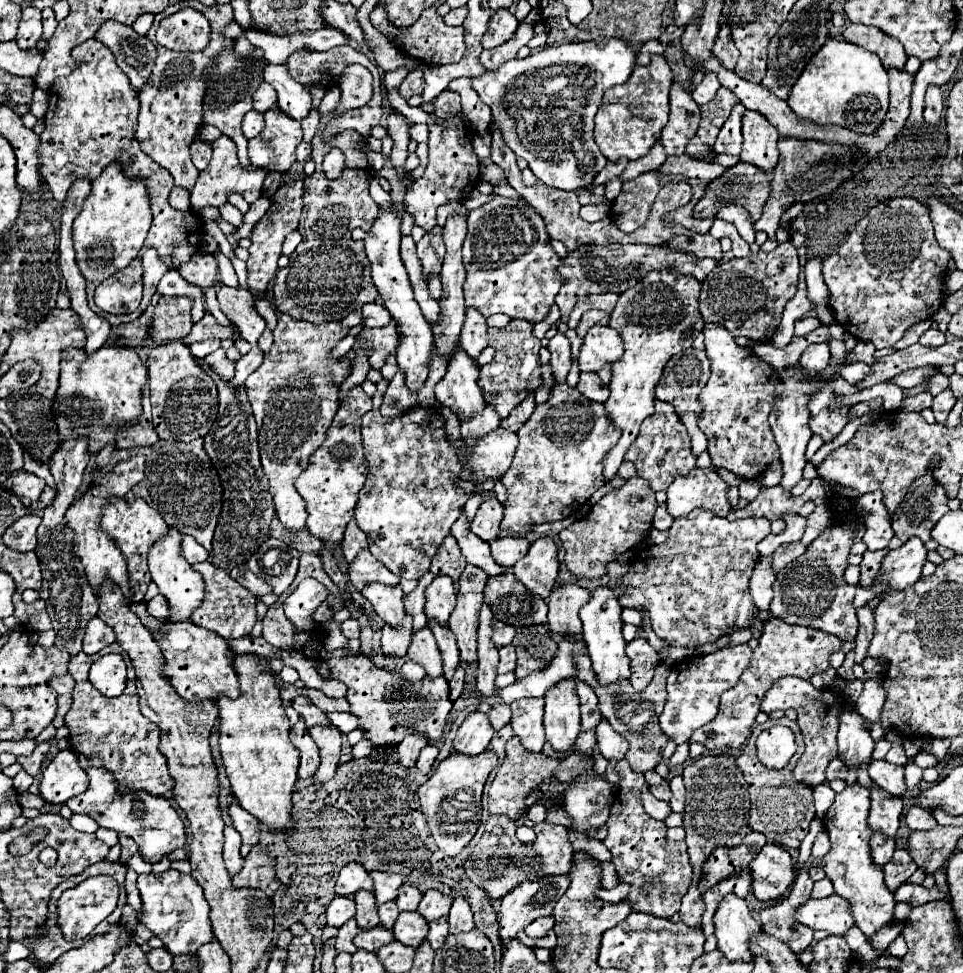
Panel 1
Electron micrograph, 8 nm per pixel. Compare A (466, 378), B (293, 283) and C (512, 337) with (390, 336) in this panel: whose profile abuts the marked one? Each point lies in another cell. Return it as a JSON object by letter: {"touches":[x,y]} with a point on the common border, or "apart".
{"A":"apart","B":"apart","C":"apart"}

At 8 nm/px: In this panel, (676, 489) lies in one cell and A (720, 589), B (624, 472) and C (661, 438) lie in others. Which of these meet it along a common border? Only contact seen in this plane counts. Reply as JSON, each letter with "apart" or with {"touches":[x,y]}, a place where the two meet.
{"A":{"touches":[703,509]},"B":"apart","C":{"touches":[679,476]}}

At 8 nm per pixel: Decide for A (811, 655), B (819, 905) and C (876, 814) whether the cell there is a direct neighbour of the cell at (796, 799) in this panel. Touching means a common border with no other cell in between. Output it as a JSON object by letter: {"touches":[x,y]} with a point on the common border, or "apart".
{"A":{"touches":[747,738]},"B":"apart","C":"apart"}

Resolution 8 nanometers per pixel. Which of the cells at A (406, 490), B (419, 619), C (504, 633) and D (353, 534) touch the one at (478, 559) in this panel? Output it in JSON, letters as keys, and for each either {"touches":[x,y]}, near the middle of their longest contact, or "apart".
{"A":{"touches":[454,521]},"B":"apart","C":"apart","D":"apart"}

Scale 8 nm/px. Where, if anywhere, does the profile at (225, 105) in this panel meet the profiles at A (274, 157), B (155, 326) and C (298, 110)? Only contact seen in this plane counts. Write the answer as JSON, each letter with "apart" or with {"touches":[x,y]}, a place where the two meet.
{"A":{"touches":[248,155]},"B":"apart","C":{"touches":[263,72]}}

